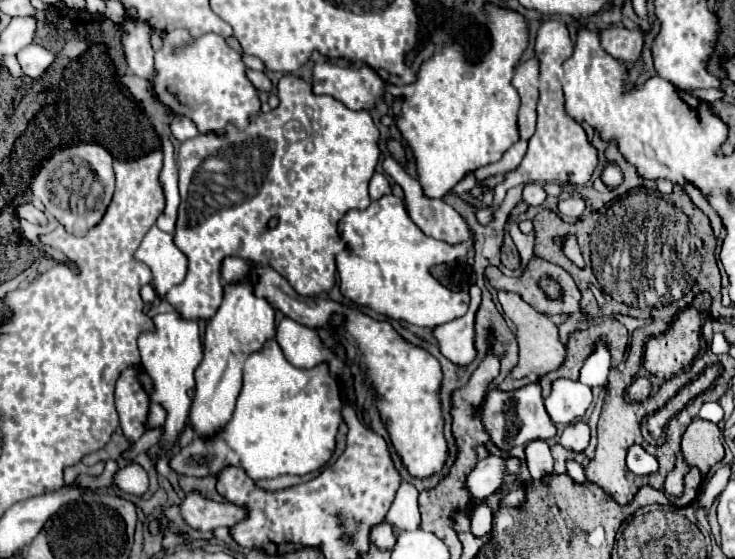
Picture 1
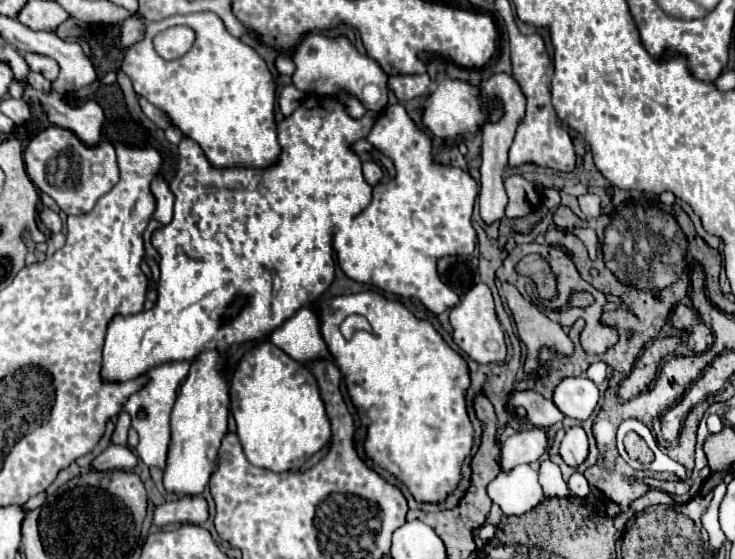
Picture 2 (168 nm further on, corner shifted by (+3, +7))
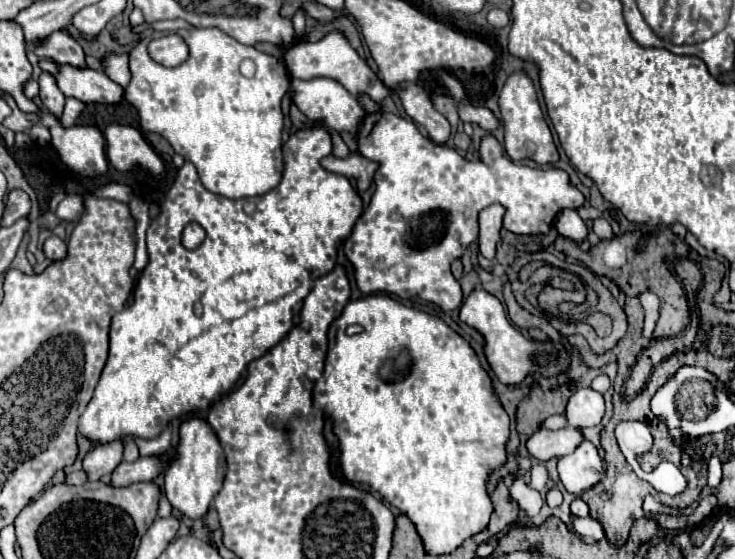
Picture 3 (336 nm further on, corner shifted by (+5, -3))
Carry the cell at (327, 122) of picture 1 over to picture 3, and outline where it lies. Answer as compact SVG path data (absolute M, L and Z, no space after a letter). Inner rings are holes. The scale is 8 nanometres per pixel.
M323 128L297 130L283 146L285 172L281 184L263 196L249 198L257 210L245 214L245 200L231 200L209 192L191 162L185 162L169 188L161 212L147 230L149 264L141 272L133 304L113 316L109 360L95 388L85 414L79 418L79 434L91 444L103 446L123 436L157 438L167 422L189 412L205 410L215 398L229 392L241 372L255 358L261 358L293 326L293 316L301 310L315 278L331 272L337 248L345 240L363 204L351 182L321 168L319 160L331 154L331 136ZM187 222L199 222L207 238L197 250L181 246L181 230Z

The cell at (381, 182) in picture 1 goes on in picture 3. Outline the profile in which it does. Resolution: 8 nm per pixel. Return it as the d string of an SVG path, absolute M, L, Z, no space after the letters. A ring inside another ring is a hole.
M351 152L347 158L335 158L333 154L329 154L321 160L321 166L333 174L341 174L349 180L355 180L357 184L359 182L371 182L375 170L379 168L377 162L367 160L357 152Z

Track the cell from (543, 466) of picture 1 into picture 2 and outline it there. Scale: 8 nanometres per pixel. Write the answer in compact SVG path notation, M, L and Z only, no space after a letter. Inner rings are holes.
M543 460L539 466L539 484L545 496L569 496L569 488L561 478L561 470L555 462Z

